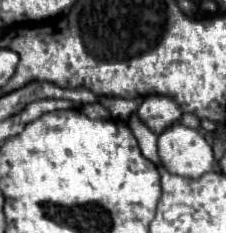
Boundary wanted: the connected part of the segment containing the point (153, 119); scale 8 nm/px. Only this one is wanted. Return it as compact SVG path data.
M156 94L144 98L144 102L138 108L138 116L154 134L160 134L162 130L166 130L166 126L178 122L182 112L178 110L178 104L172 98Z

